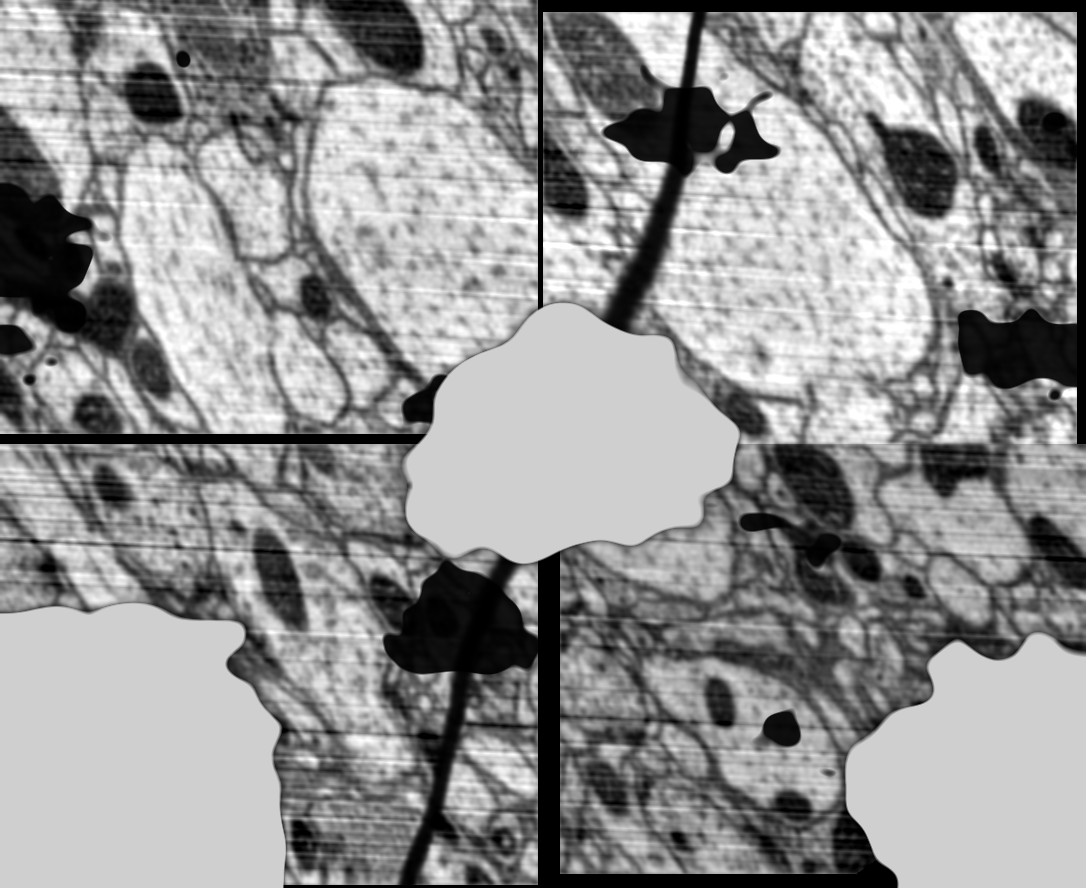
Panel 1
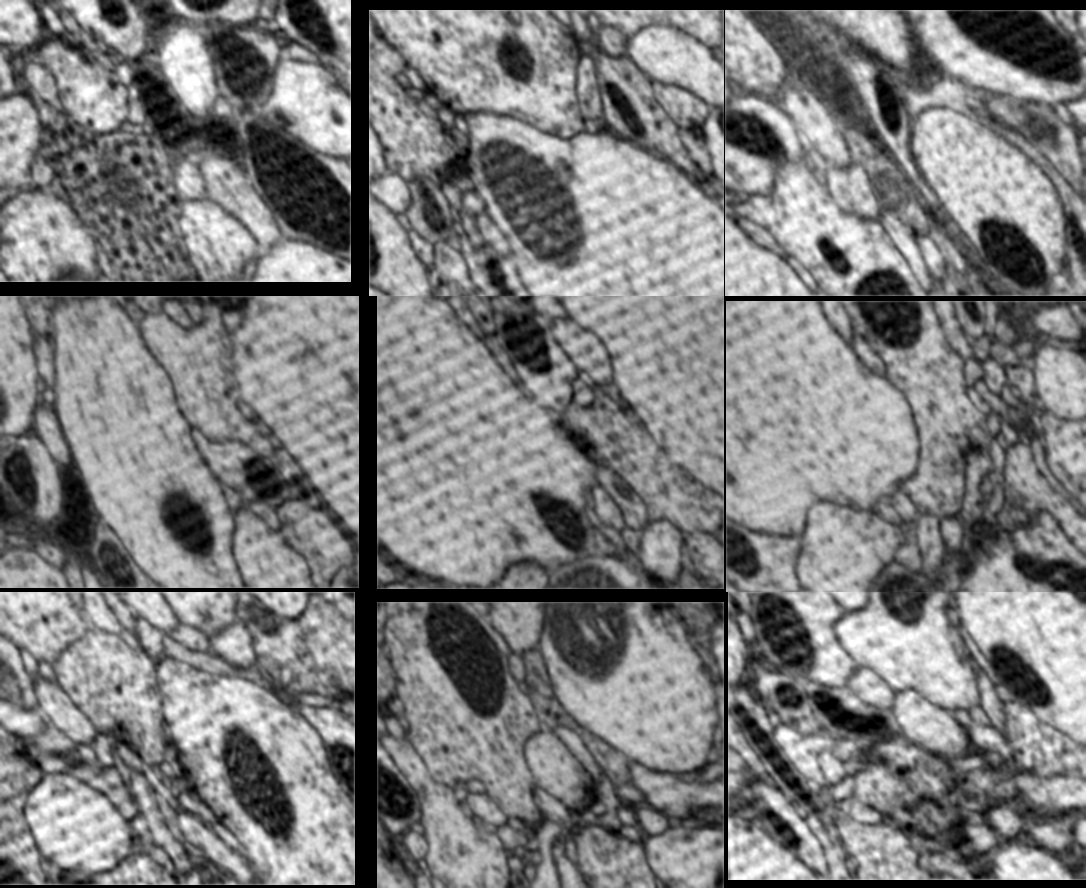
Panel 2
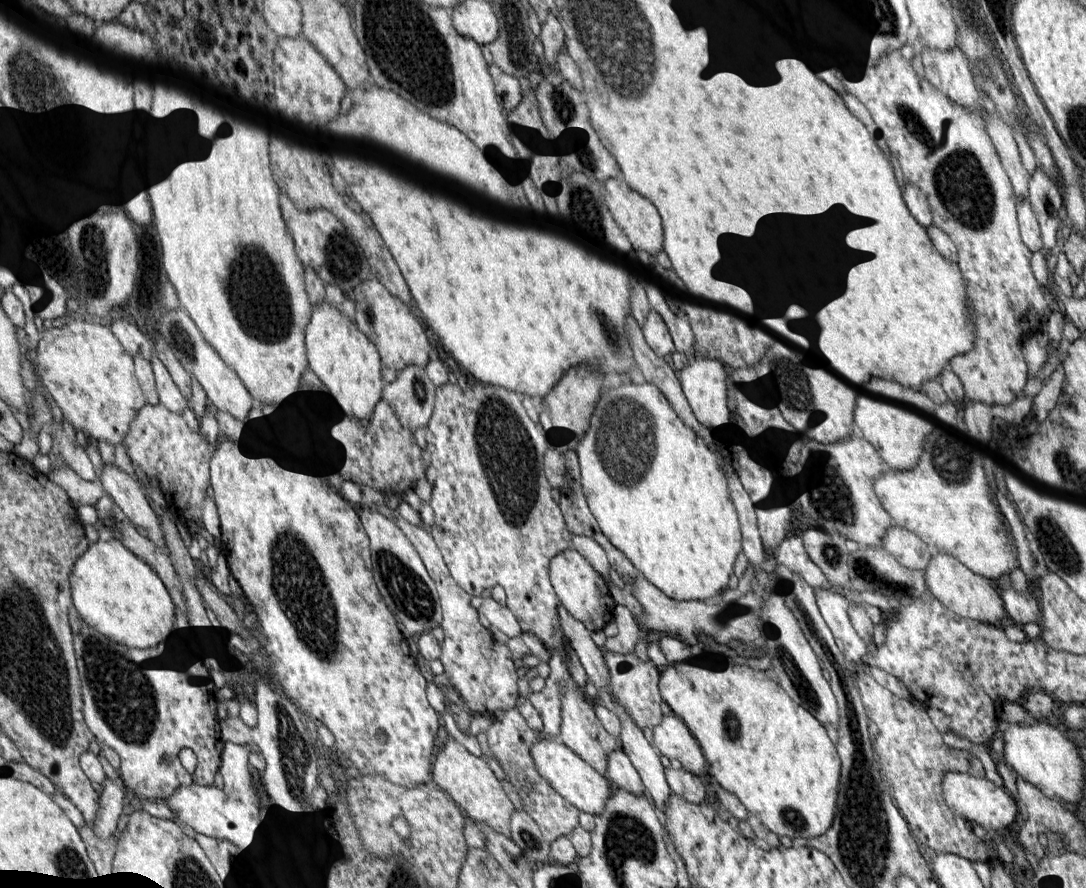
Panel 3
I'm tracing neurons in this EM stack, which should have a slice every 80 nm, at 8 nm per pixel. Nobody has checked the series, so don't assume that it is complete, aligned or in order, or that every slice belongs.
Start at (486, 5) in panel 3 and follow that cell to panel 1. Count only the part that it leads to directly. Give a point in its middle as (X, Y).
(457, 8)

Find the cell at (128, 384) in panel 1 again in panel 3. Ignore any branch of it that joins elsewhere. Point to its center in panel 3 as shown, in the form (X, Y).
(170, 396)

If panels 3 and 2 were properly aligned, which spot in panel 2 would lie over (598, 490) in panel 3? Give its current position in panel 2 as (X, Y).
(560, 673)

